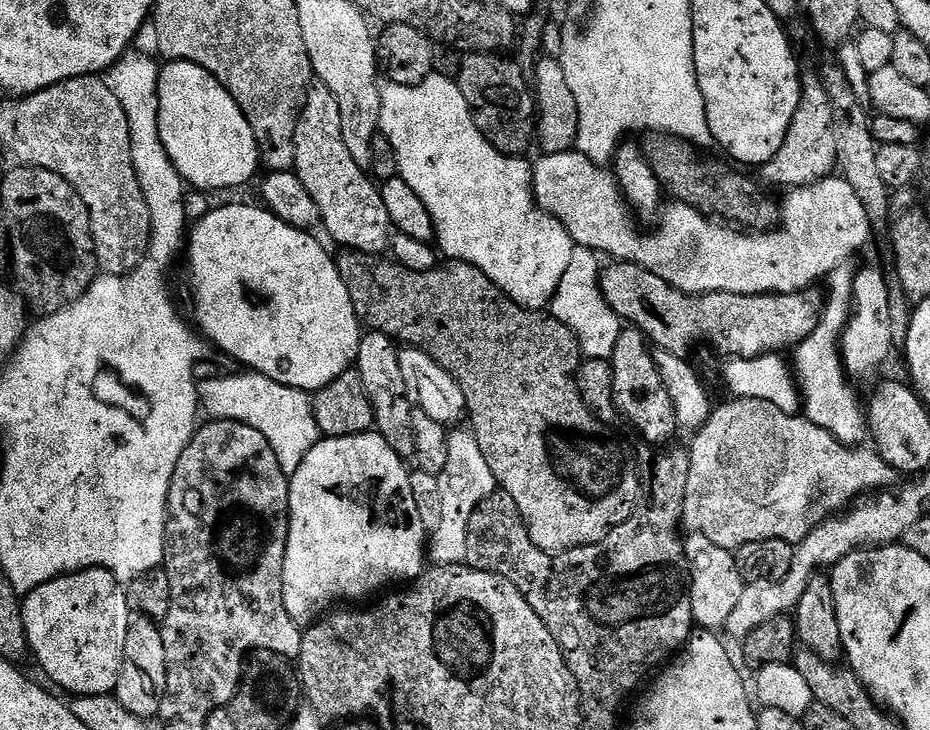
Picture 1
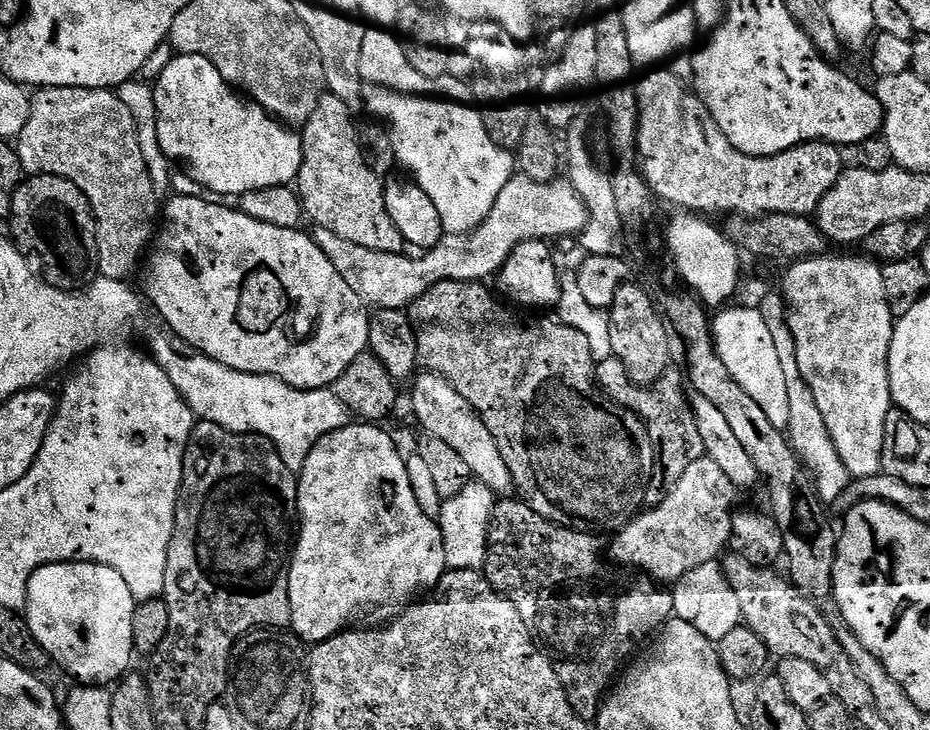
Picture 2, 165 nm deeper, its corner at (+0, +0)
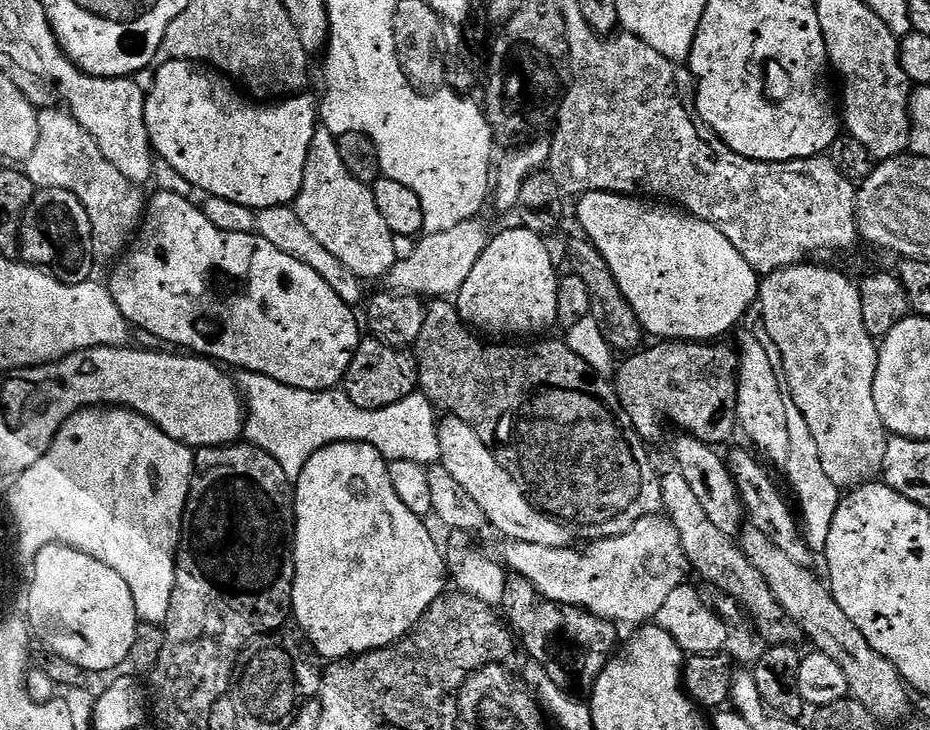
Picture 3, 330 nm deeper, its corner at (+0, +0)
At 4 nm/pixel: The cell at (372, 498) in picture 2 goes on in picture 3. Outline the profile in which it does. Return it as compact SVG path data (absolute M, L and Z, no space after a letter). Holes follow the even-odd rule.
M338 442L337 444L326 446L322 450L318 450L318 454L314 454L310 458L310 462L306 462L302 474L294 481L294 491L296 494L296 549L294 550L294 562L296 563L296 573L294 574L294 586L292 587L292 616L294 620L297 620L295 623L298 625L299 631L307 636L308 641L310 641L313 648L316 649L316 655L328 662L347 660L349 656L361 656L363 652L372 652L375 648L389 648L391 644L398 643L398 641L403 640L404 637L415 628L416 623L426 614L428 607L430 607L439 596L445 595L446 592L446 587L444 588L444 580L446 582L445 553L442 551L441 545L440 548L436 545L436 540L432 537L431 530L424 525L427 523L425 523L421 517L416 516L414 510L410 510L409 507L402 502L402 498L398 498L398 493L394 490L394 482L390 482L390 470L388 469L388 465L389 461L385 460L384 455L374 446L363 444L362 442Z

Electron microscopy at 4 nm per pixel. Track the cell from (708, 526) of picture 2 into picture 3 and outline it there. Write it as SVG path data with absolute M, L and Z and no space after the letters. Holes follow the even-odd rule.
M657 514L642 518L626 534L593 540L585 552L579 552L576 546L555 548L554 546L534 546L530 542L518 542L505 539L500 548L499 559L509 573L521 576L530 581L547 600L559 604L569 604L575 608L584 608L598 618L610 620L617 626L632 624L631 626L644 626L649 623L662 610L666 598L674 594L678 585L685 583L690 565L680 531L667 515Z

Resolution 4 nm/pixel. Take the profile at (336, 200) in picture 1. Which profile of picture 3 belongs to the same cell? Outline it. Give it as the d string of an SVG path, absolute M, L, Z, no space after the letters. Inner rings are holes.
M317 127L314 142L310 142L302 190L295 198L294 207L298 218L302 218L302 226L306 226L306 230L310 230L310 234L314 234L314 238L318 238L318 242L322 242L322 246L326 246L326 250L330 250L330 254L334 254L334 258L338 258L338 262L342 262L342 266L346 266L355 276L359 276L361 281L383 281L390 269L396 265L394 235L390 227L386 226L382 211L378 210L373 189L358 182L358 178L354 178L350 170L346 170L346 162L342 162L340 141L329 128Z

